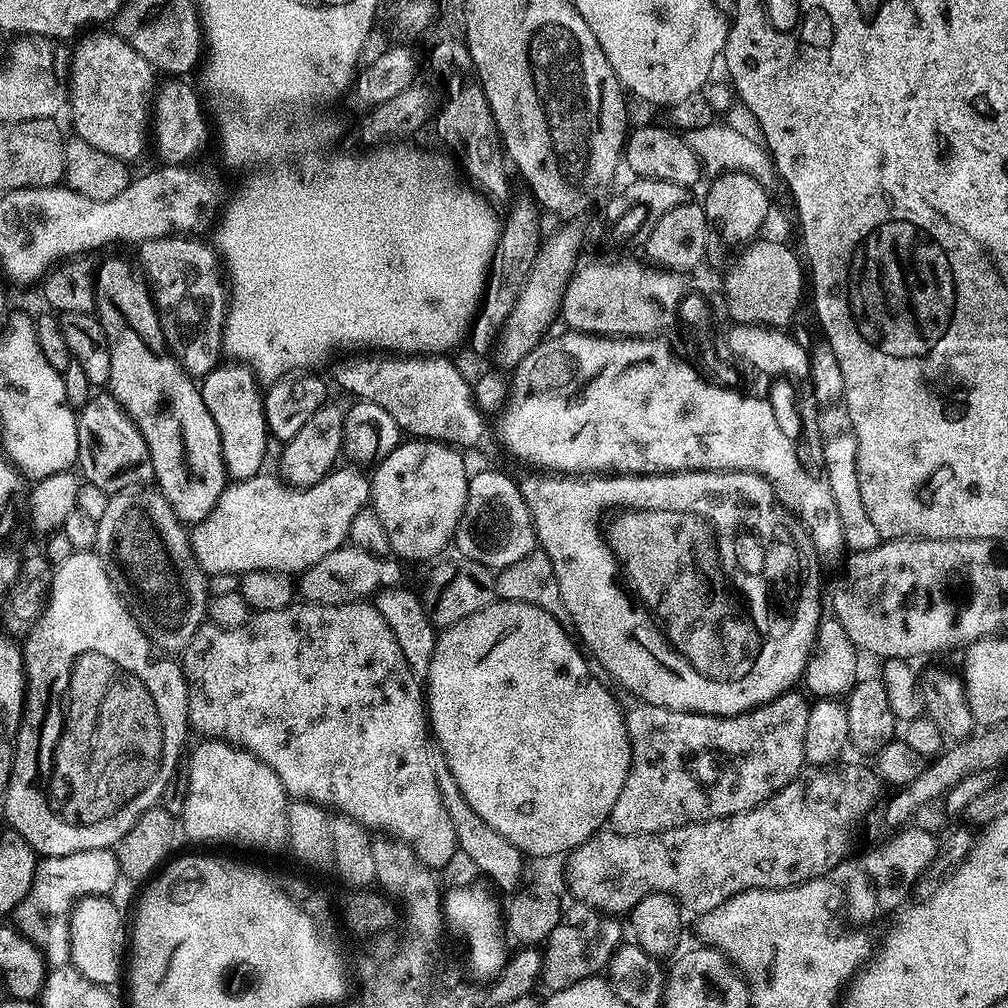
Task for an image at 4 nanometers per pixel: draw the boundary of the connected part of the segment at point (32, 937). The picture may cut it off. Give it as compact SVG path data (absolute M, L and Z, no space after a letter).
M111 847L82 850L65 856L45 856L37 863L30 894L18 902L14 926L27 940L34 942L49 969L71 964L70 918L73 908L87 896L108 896L116 880L120 879L120 867Z

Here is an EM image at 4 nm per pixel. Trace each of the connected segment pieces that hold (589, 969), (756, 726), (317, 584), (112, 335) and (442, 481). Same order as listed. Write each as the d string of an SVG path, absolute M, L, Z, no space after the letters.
M572 902L569 905L563 909L558 926L554 926L542 948L544 962L540 978L549 993L566 990L566 986L574 986L574 982L582 982L591 976L600 976L625 939L615 915L590 904Z
M789 690L774 697L768 704L760 704L748 712L740 712L736 716L708 716L704 712L679 712L662 706L654 706L636 702L632 709L627 709L628 740L632 744L632 761L626 774L626 782L622 786L622 794L618 794L618 802L614 802L610 817L611 831L618 834L633 836L634 834L654 834L664 832L668 828L677 828L683 824L697 824L703 820L720 820L724 816L733 816L751 808L765 804L775 792L789 784L795 776L805 771L804 747L806 746L806 718L808 717L809 701L804 701L796 693Z
M344 544L320 562L303 571L298 578L299 595L311 604L344 605L359 603L382 590L390 590L401 583L401 563L392 556L378 556L351 544Z
M104 300L104 304L95 304L95 315L98 317L102 330L110 346L110 378L107 387L113 398L126 410L128 417L135 422L142 438L148 447L150 472L156 475L155 487L167 498L174 514L183 520L185 525L191 526L205 518L214 510L218 498L222 494L226 483L224 459L218 426L214 418L210 418L210 410L206 410L206 402L202 402L202 394L197 381L187 372L176 372L168 360L156 360L140 340L136 340L136 332L120 320L120 312Z
M425 438L405 441L397 443L370 476L370 506L382 518L389 549L404 562L426 560L453 543L466 506L470 475L459 447Z

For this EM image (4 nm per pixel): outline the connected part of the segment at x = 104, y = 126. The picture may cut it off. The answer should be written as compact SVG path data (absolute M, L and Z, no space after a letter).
M108 32L90 36L76 48L76 92L74 88L70 112L72 108L77 137L114 158L133 162L139 158L140 151L150 144L154 69L149 60L138 54L138 50Z

